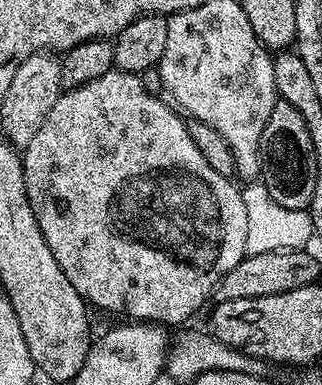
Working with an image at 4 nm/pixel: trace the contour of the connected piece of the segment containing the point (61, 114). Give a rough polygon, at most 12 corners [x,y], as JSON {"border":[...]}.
{"border":[[114,69],[23,148],[94,308],[185,323],[246,256],[241,187]]}

